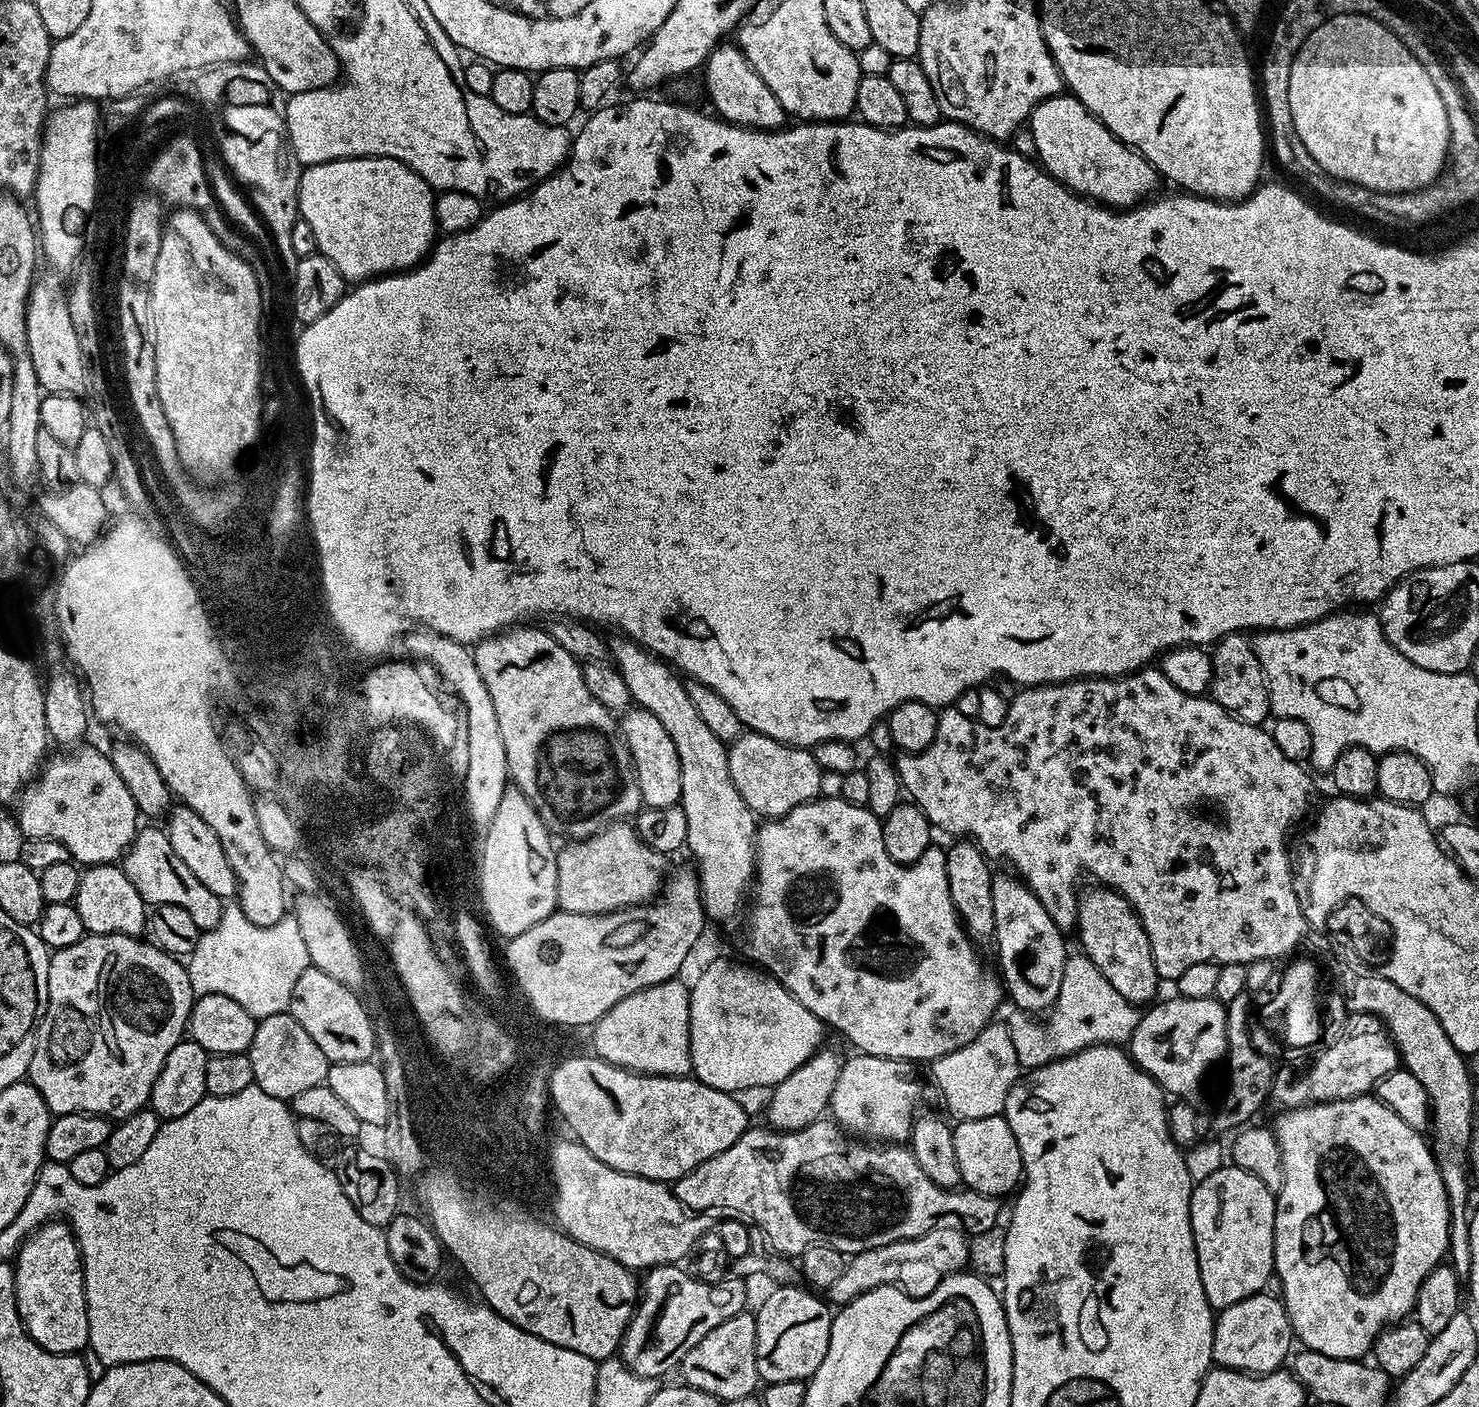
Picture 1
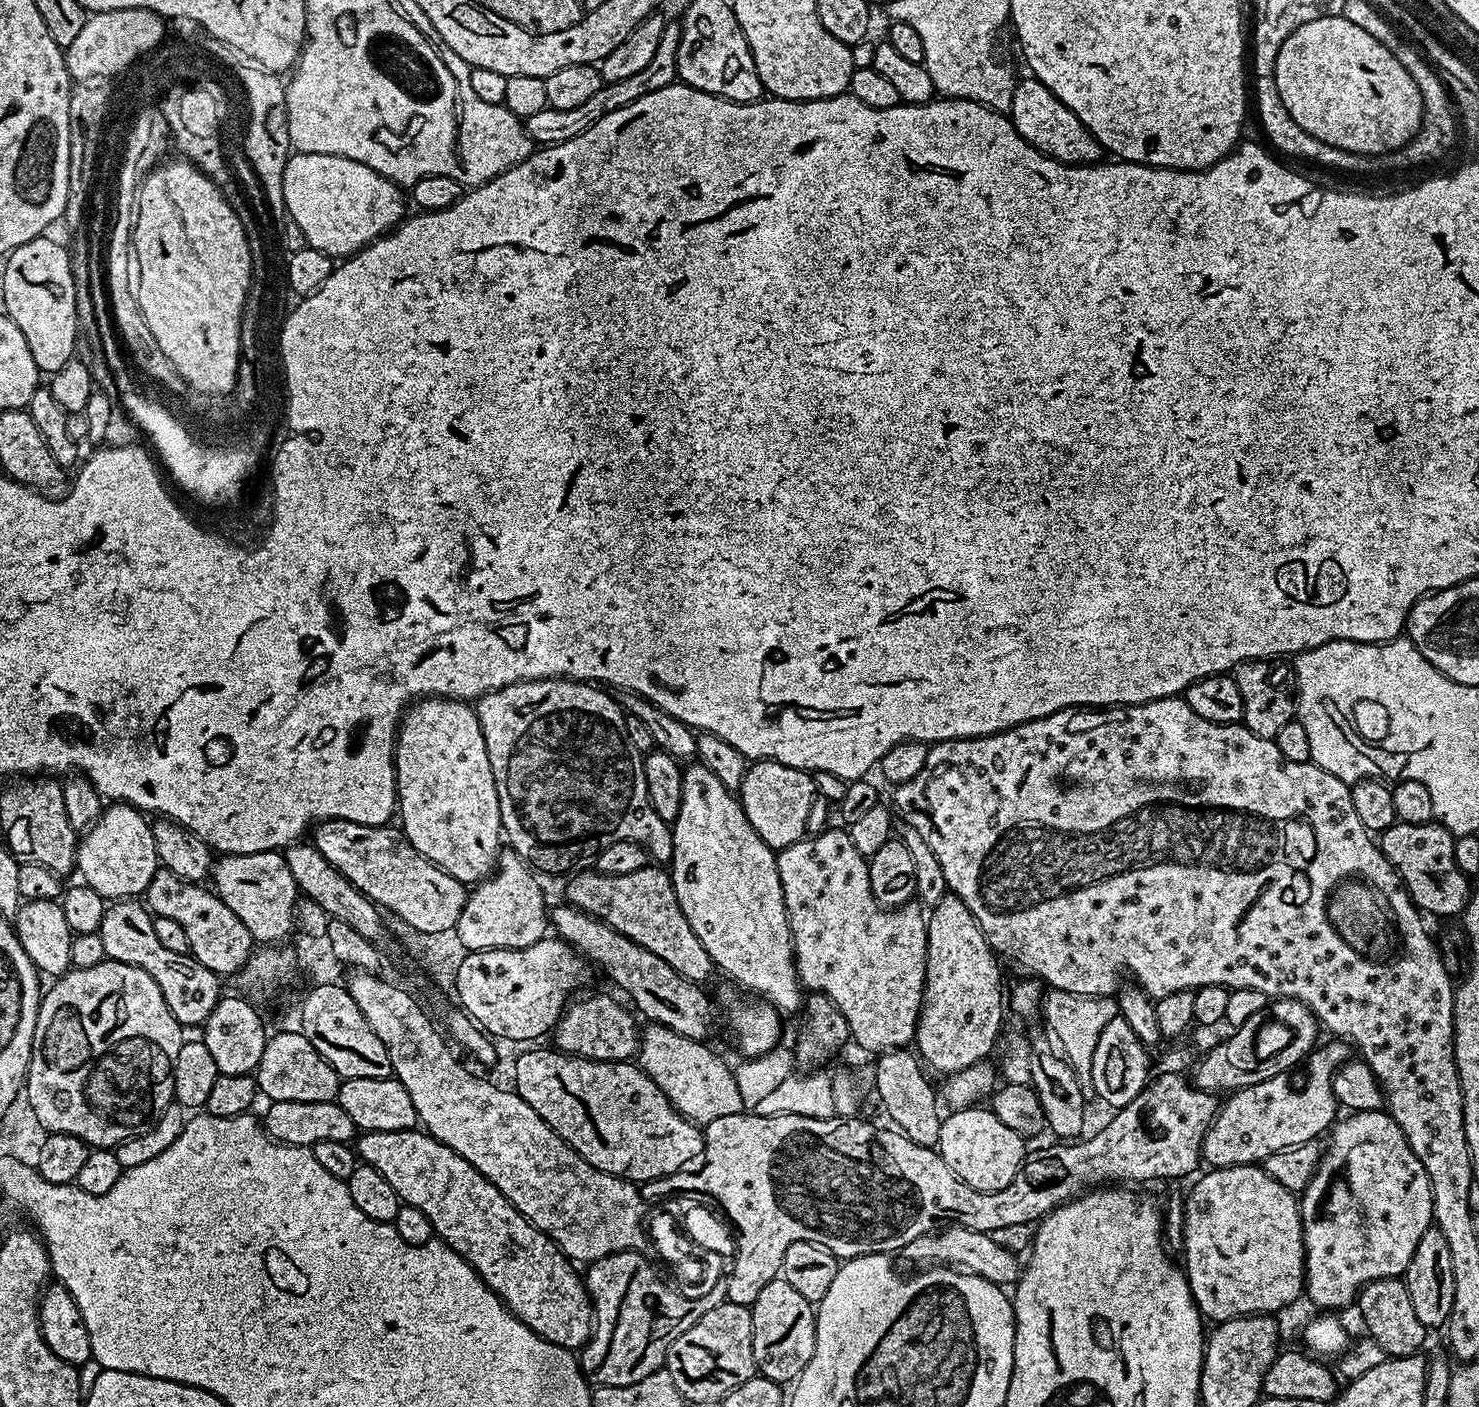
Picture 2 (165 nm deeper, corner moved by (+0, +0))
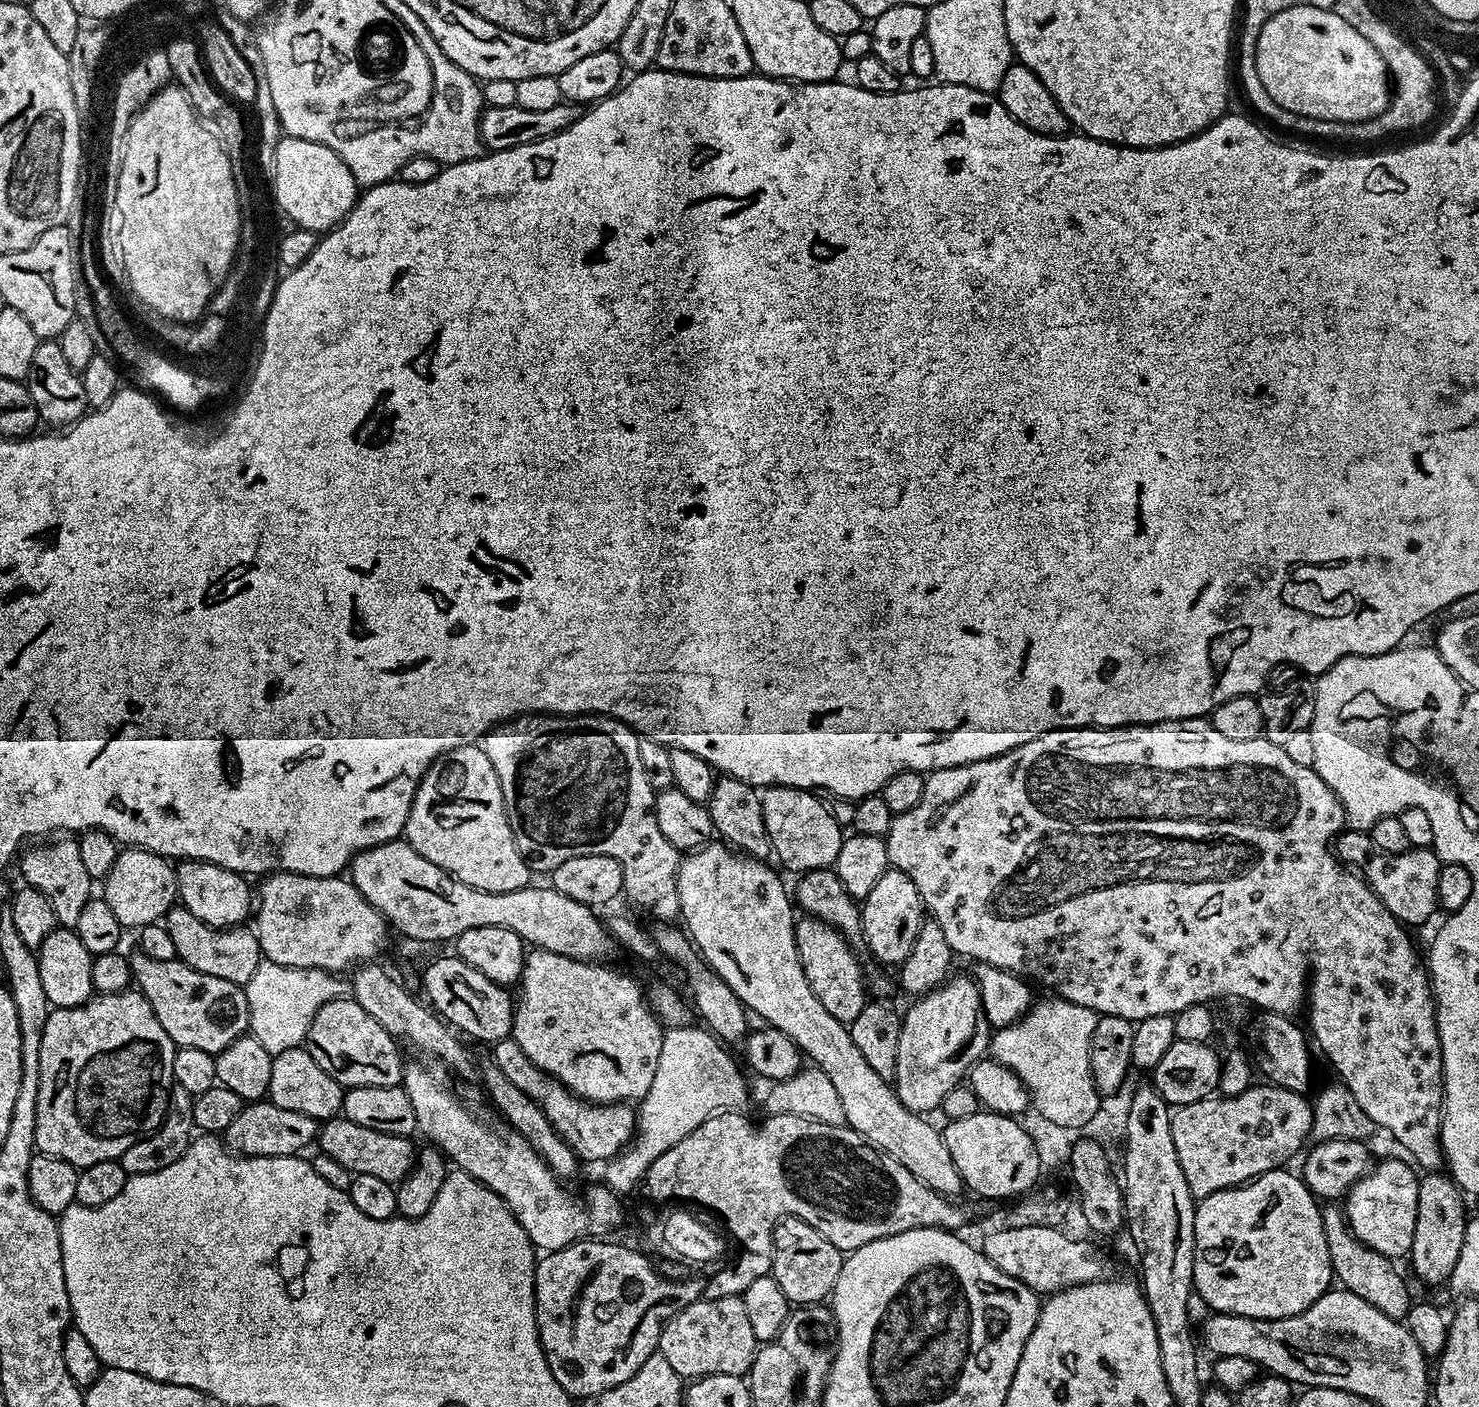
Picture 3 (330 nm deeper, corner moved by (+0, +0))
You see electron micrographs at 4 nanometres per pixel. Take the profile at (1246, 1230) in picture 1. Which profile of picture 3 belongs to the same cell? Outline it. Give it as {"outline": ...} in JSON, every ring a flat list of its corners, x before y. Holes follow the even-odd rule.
{"outline":[[1277,1170,1257,1176,1249,1180,1247,1184,1238,1188,1218,1190,1214,1194,1203,1197,1197,1203,1194,1214,1194,1262,1192,1263,1192,1287,1195,1295,1200,1296,1212,1307,1213,1313,1225,1312,1235,1316,1246,1318,1262,1318,1263,1320,1277,1320,1278,1318,1290,1318,1294,1314,1302,1314,1318,1298,1333,1287,1332,1263,1330,1262,1330,1250,1326,1246,1326,1230,1324,1229,1324,1213,1315,1196,1303,1182,1299,1175,1296,1176,1289,1170]]}

